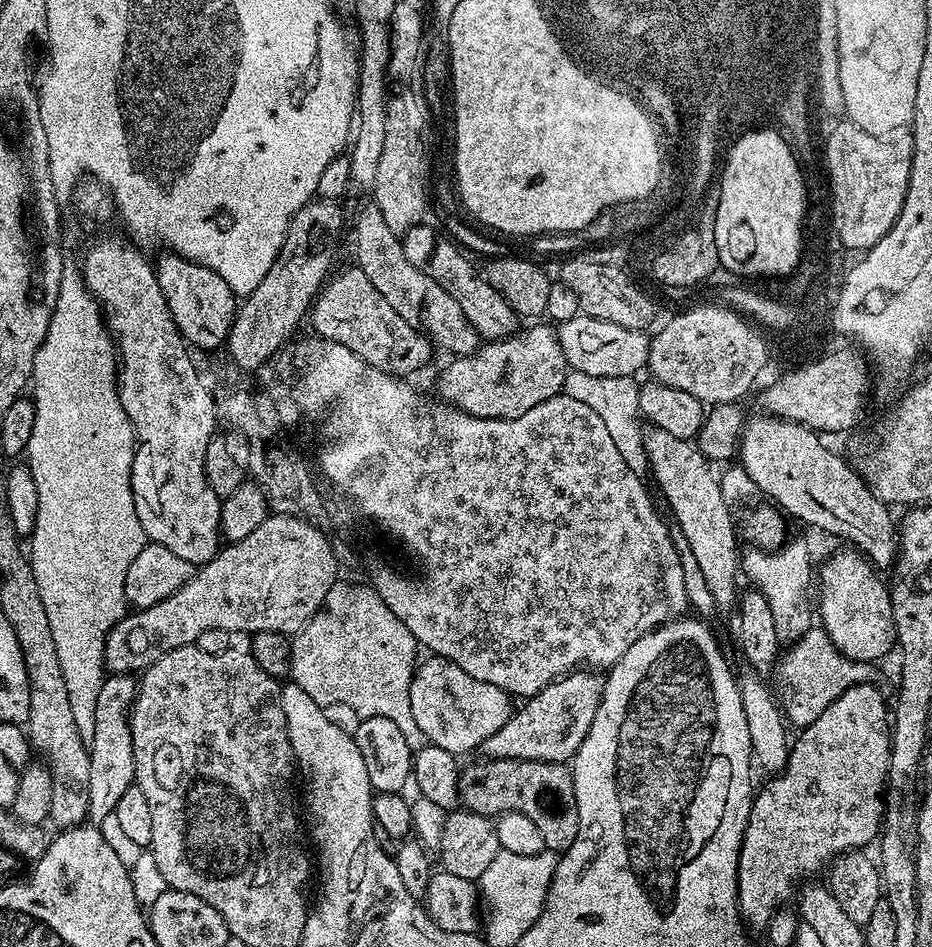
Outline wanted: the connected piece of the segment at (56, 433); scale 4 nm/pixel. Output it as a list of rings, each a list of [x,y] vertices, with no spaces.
[[[69,271],[62,278],[62,286],[58,294],[58,302],[54,306],[54,314],[50,318],[50,326],[46,330],[46,338],[38,350],[34,360],[34,373],[44,372],[44,400],[36,400],[36,417],[34,418],[34,434],[30,434],[26,463],[34,474],[34,486],[38,486],[38,518],[30,537],[30,563],[34,582],[38,582],[38,594],[42,598],[42,606],[46,606],[46,619],[50,622],[50,634],[54,634],[54,646],[58,649],[58,662],[62,666],[62,678],[66,678],[66,694],[70,694],[70,711],[74,714],[74,722],[78,725],[78,734],[82,734],[82,742],[89,746],[94,742],[94,710],[98,710],[98,690],[102,690],[106,679],[104,666],[104,644],[108,641],[108,632],[126,614],[124,599],[124,583],[126,570],[130,570],[130,562],[138,558],[144,548],[146,537],[138,522],[138,514],[132,497],[132,459],[136,453],[136,436],[132,433],[132,423],[120,401],[118,387],[118,349],[114,337],[108,330],[102,309],[96,303],[91,292],[84,287],[84,277],[79,271]]]

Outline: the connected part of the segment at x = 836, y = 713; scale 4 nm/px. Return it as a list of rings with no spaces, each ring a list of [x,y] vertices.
[[[866,683],[866,684],[860,684],[855,685],[852,688],[846,690],[845,693],[841,694],[839,698],[835,702],[833,702],[832,705],[828,706],[826,710],[822,710],[822,714],[819,714],[816,721],[813,722],[812,725],[805,727],[803,731],[801,731],[799,734],[801,734],[800,737],[793,739],[791,741],[789,750],[788,750],[788,761],[786,762],[786,766],[783,770],[779,772],[779,774],[773,775],[771,777],[772,780],[769,782],[768,785],[765,786],[764,789],[757,791],[755,793],[754,799],[752,801],[752,809],[750,810],[750,814],[748,815],[748,825],[746,826],[746,830],[744,831],[744,837],[742,838],[742,846],[740,847],[740,861],[738,862],[738,890],[740,891],[740,914],[744,917],[744,923],[747,925],[749,929],[752,928],[761,928],[761,930],[767,929],[772,918],[772,913],[780,910],[781,908],[785,907],[789,903],[787,901],[791,898],[793,899],[794,893],[797,891],[798,883],[796,884],[796,880],[803,881],[805,878],[812,878],[815,876],[812,876],[815,874],[815,872],[823,873],[825,869],[831,865],[833,859],[837,856],[840,856],[843,854],[843,852],[850,852],[853,850],[864,850],[867,849],[867,844],[877,839],[879,837],[881,831],[882,831],[882,825],[884,822],[884,801],[886,799],[886,789],[888,787],[888,767],[890,766],[890,756],[892,754],[892,733],[890,731],[890,704],[888,701],[888,704],[886,701],[884,701],[884,696],[882,693],[879,692],[878,689],[875,688],[875,683]]]

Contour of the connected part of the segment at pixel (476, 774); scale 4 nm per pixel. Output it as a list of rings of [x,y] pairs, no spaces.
[[[481,759],[481,764],[472,764],[469,768],[463,769],[460,778],[460,791],[462,793],[462,804],[469,812],[476,812],[479,816],[487,816],[495,818],[504,812],[517,812],[518,814],[526,814],[526,818],[530,818],[530,822],[534,822],[534,826],[538,826],[538,834],[542,834],[544,839],[544,847],[549,852],[562,854],[570,846],[574,846],[574,842],[578,838],[578,802],[574,798],[574,782],[572,781],[571,771],[565,765],[551,764],[550,762],[538,762],[537,760],[490,760]]]

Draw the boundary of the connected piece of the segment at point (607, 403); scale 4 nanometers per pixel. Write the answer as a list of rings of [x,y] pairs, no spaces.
[[[569,371],[564,380],[564,392],[570,398],[578,398],[578,402],[583,402],[585,406],[590,406],[598,418],[606,426],[606,431],[610,433],[610,438],[614,441],[614,447],[618,449],[618,454],[622,454],[622,459],[638,478],[647,481],[650,476],[648,467],[648,455],[644,449],[644,432],[640,407],[638,406],[638,394],[640,384],[631,376],[619,376],[618,378],[602,378],[594,374],[582,374],[581,372]]]

